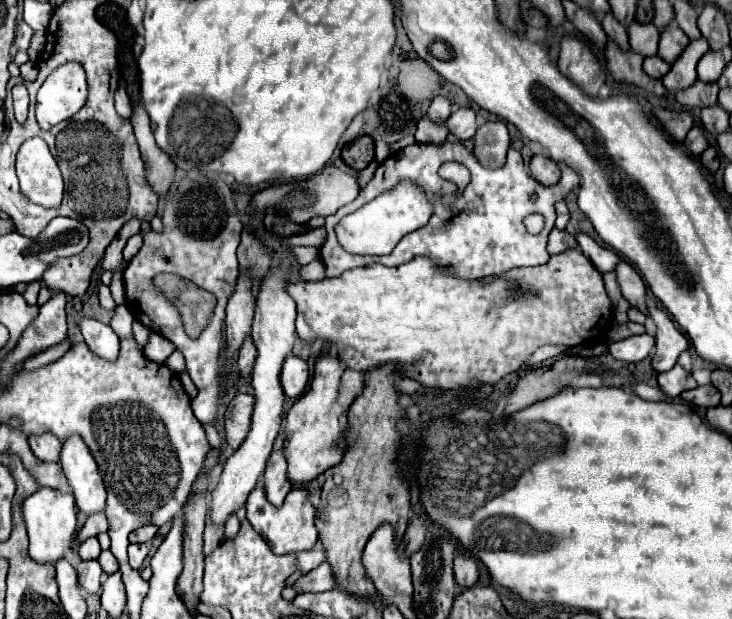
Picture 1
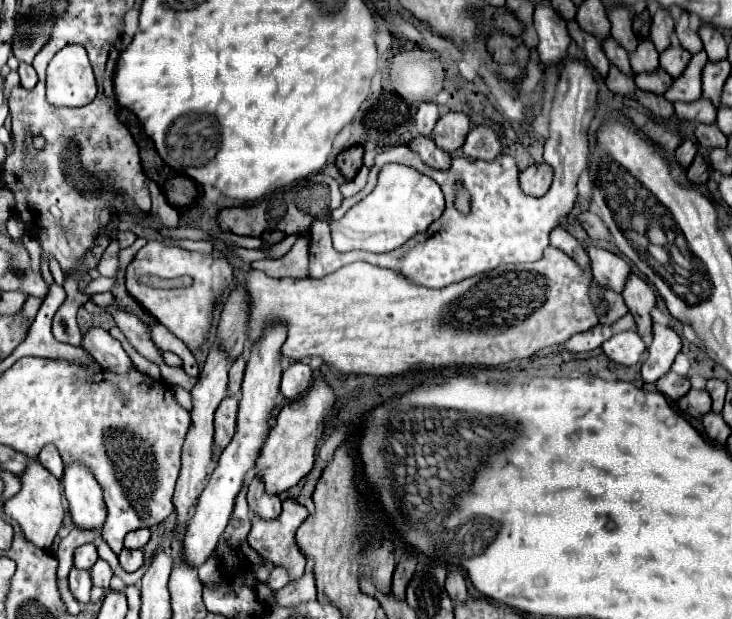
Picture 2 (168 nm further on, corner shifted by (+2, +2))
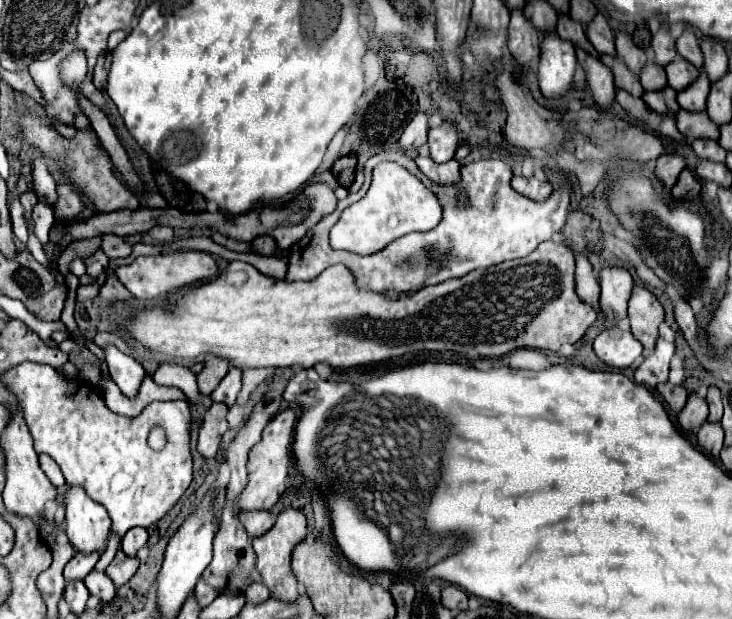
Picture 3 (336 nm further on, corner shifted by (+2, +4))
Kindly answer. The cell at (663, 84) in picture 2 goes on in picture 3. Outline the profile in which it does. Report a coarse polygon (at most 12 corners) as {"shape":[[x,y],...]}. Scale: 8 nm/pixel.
{"shape":[[676,90],[644,92],[644,102],[664,114],[676,112]]}

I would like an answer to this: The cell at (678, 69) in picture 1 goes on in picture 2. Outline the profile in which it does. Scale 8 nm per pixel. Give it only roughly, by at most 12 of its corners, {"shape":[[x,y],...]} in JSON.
{"shape":[[694,54],[684,74],[664,98],[670,102],[698,100],[702,68],[708,58]]}

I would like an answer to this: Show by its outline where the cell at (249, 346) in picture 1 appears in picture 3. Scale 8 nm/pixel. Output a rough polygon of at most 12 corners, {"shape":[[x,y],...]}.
{"shape":[[232,366],[218,388],[214,402],[232,406],[242,386],[242,370]]}

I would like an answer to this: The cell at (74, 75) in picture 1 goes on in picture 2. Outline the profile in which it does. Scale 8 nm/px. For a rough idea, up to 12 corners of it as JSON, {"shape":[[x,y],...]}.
{"shape":[[84,46],[50,60],[46,94],[54,106],[94,100],[96,82]]}

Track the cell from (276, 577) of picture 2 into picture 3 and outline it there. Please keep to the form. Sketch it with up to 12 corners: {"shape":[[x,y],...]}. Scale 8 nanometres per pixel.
{"shape":[[258,570],[254,582],[246,590],[248,602],[264,602],[270,598],[268,588],[262,584]]}

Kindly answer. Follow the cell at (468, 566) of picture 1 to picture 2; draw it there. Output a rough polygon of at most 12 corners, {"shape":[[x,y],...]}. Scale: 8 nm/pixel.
{"shape":[[452,570],[446,592],[454,602],[466,602],[468,590],[462,572]]}

